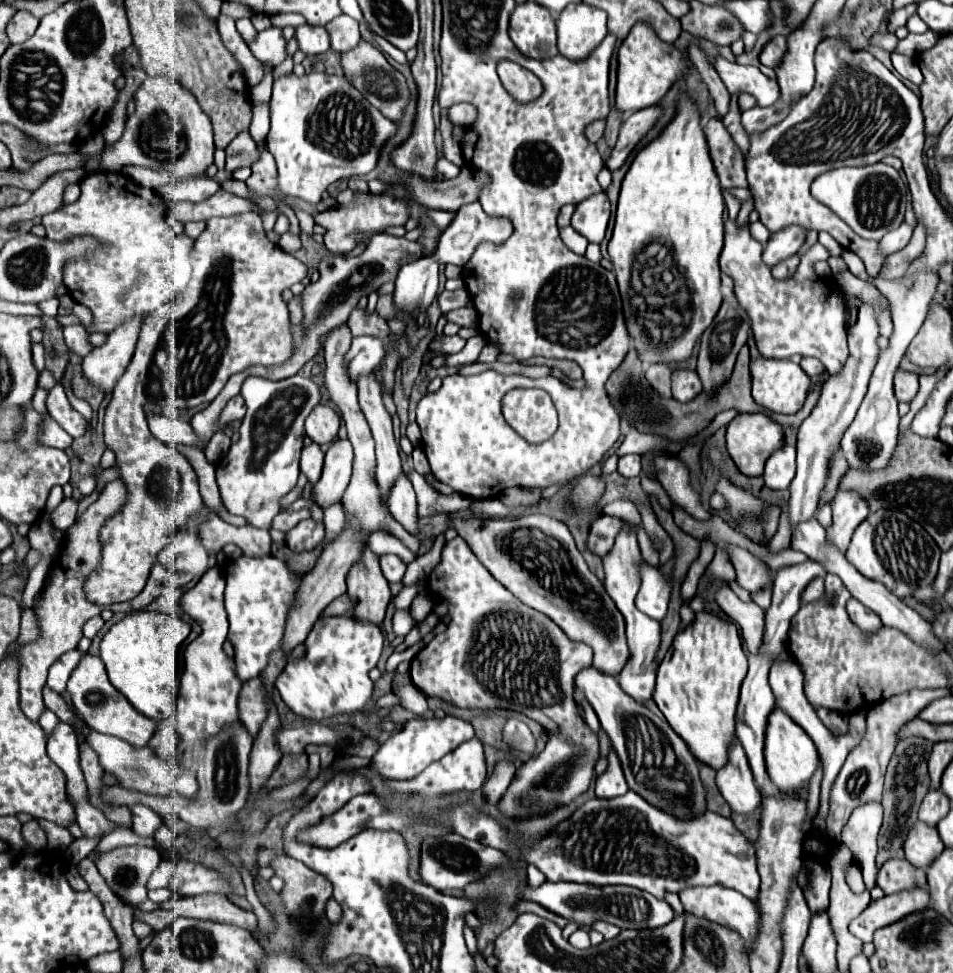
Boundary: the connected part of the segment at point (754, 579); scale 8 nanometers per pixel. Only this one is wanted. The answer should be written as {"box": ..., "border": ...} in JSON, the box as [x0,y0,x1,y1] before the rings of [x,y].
{"box":[724,544,770,592],"border":[[[724,544],[724,548],[728,550],[728,554],[736,566],[736,580],[742,588],[746,588],[748,592],[756,592],[770,584],[768,566],[760,558],[756,558],[748,550],[732,546],[732,544]]]}

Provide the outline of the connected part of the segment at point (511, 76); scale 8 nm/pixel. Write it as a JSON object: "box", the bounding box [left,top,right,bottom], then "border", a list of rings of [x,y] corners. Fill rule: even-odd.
{"box":[498,60,542,102],"border":[[[500,60],[498,62],[498,76],[500,76],[504,88],[518,102],[530,102],[542,94],[540,80],[530,70],[526,70],[524,66],[520,66],[512,60]]]}

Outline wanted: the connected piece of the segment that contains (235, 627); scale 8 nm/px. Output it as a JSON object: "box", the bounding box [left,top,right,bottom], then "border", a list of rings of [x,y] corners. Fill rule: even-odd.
{"box":[224,556,300,682],"border":[[[240,556],[238,560],[228,562],[224,574],[226,574],[224,602],[230,622],[228,640],[234,646],[238,680],[246,682],[260,674],[260,670],[268,664],[268,654],[280,646],[286,614],[292,606],[300,582],[294,580],[292,570],[284,562],[274,560],[272,556],[266,558]]]}

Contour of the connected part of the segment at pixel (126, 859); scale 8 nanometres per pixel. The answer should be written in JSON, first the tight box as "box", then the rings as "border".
{"box":[94,846,162,910],"border":[[[124,846],[124,848],[114,848],[108,852],[100,852],[94,858],[94,864],[98,868],[98,872],[104,876],[106,884],[126,902],[130,902],[134,906],[134,910],[140,908],[140,904],[148,898],[146,896],[146,882],[150,878],[150,874],[158,868],[162,856],[158,850],[154,848],[146,848],[146,846]]]}

